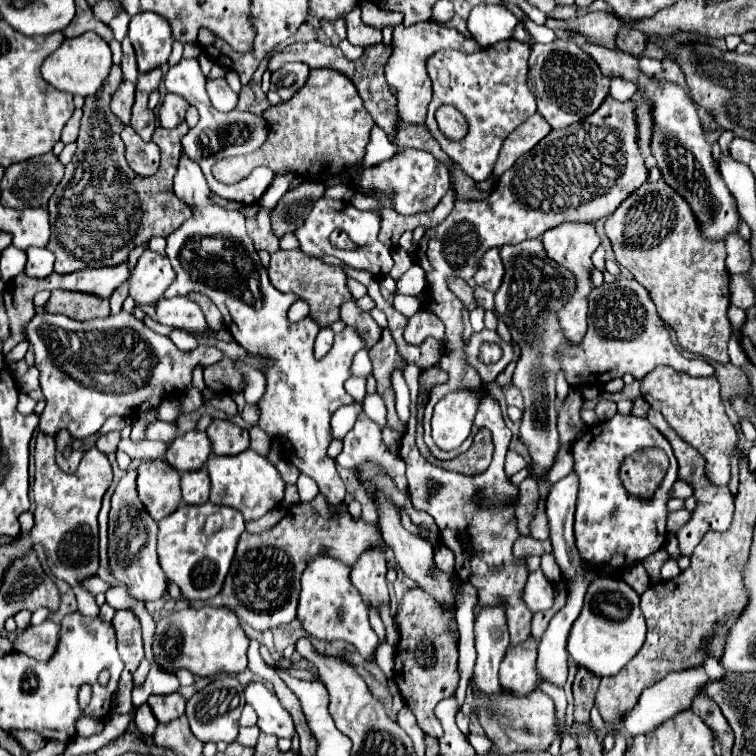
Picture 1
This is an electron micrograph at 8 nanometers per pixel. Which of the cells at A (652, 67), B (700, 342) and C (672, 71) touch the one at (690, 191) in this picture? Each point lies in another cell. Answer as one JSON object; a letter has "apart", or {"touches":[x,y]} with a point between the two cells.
{"A":{"touches":[643,72]},"B":{"touches":[692,210]},"C":{"touches":[671,81]}}

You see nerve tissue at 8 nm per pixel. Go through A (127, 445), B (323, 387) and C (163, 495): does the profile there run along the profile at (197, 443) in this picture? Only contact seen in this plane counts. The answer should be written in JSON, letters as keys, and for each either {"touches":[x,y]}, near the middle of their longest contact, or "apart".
{"A":{"touches":[165,450]},"B":"apart","C":{"touches":[172,465]}}

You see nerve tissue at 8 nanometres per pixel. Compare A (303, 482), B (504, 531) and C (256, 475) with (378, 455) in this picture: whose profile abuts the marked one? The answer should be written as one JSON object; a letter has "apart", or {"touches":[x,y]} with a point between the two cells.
{"A":"apart","B":{"touches":[404,471]},"C":"apart"}

